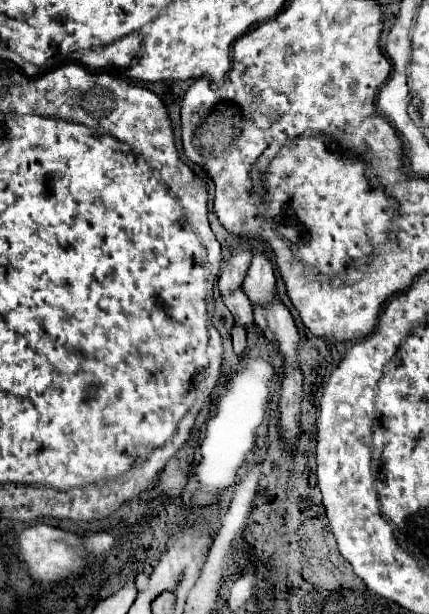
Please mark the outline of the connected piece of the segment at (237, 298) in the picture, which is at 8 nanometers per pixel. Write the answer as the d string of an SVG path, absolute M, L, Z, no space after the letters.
M242 290L232 292L230 296L226 296L224 304L226 304L226 308L232 312L236 326L244 326L244 328L254 326L252 304L250 304L250 300L246 300L246 294L244 294Z

